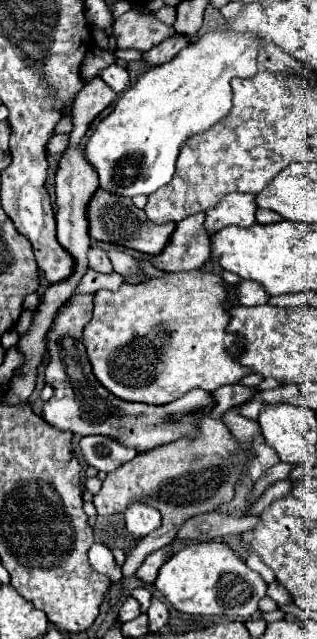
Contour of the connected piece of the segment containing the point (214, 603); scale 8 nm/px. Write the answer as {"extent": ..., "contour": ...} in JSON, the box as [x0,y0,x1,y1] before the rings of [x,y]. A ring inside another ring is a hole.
{"extent":[154,543,268,621],"contour":[[[198,543],[174,553],[160,567],[154,587],[180,613],[226,615],[244,621],[258,611],[258,601],[266,595],[268,585],[226,543]]]}

